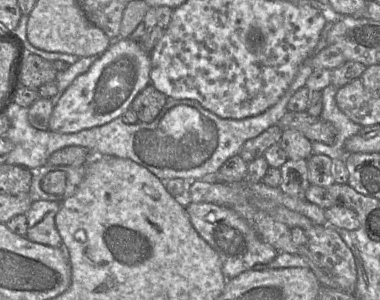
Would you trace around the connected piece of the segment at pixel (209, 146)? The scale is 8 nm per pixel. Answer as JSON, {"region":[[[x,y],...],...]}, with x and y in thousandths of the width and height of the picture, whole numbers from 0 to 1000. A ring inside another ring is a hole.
{"region":[[[879,63],[855,83],[842,133],[800,210],[789,220],[771,273],[737,333],[697,373],[642,393],[592,397],[550,367],[471,350],[471,340],[439,327],[439,340],[418,383],[392,410],[361,407],[332,413],[318,393],[305,393],[274,417],[213,433],[197,443],[166,447],[147,440],[147,467],[161,483],[216,487],[242,517],[295,517],[342,530],[389,563],[421,600],[474,593],[489,603],[568,603],[566,587],[582,553],[611,520],[629,513],[639,480],[671,460],[703,427],[729,417],[755,367],[755,347],[774,310],[805,287],[805,273],[826,230],[821,187],[842,177],[861,150],[861,117]]]}

